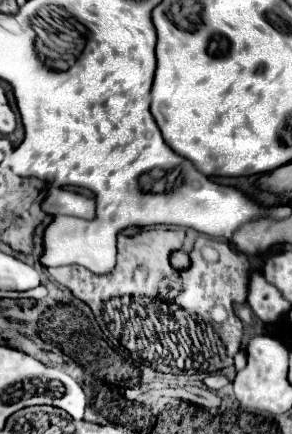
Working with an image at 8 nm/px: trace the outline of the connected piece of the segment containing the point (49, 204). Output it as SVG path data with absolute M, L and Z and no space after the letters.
M50 188L48 196L42 202L42 210L52 216L78 216L84 220L94 220L94 200L74 194L64 188Z

